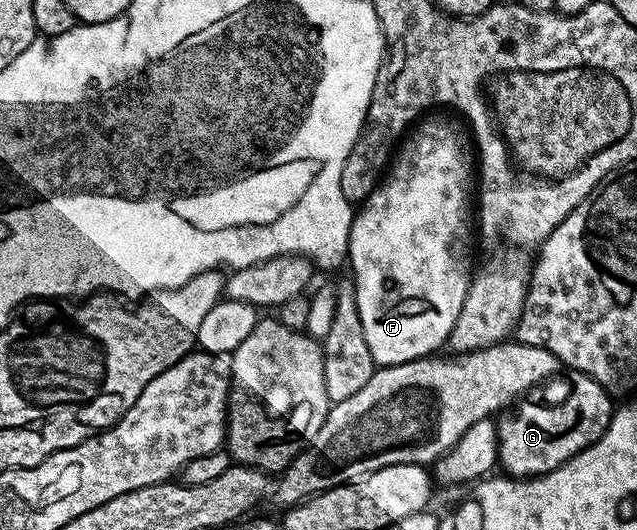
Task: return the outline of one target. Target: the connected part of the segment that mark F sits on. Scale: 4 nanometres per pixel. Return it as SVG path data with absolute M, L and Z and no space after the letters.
M453 117L454 119L428 118L418 121L408 131L407 137L400 143L383 181L374 186L369 199L354 213L353 227L349 230L347 262L348 265L353 265L353 270L357 273L355 285L359 304L359 320L363 320L363 336L367 336L367 348L371 348L371 356L378 367L398 366L404 362L413 362L416 358L430 357L434 352L440 351L437 349L440 346L444 347L449 341L449 334L455 328L457 317L463 308L463 300L469 291L471 281L469 269L473 266L473 238L469 235L469 218L465 215L465 194L471 193L472 190L474 193L475 190L475 146L470 135L466 133L462 123L456 117Z

